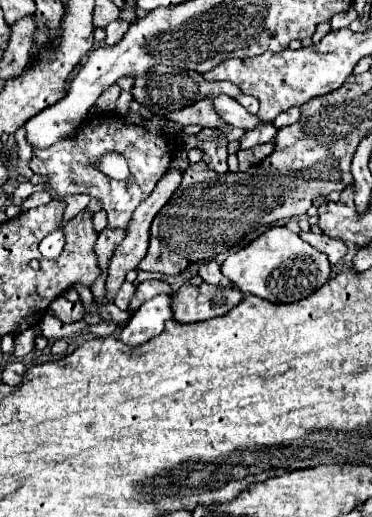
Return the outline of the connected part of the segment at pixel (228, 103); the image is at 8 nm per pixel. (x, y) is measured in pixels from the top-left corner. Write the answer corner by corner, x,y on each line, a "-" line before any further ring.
216,96
216,98
212,98
212,102
214,102
214,108
216,108
216,112
230,124
230,126
234,126
234,128
242,128
242,130
254,130
254,128
258,128
260,124
262,124
262,120
258,118
258,116
254,116
254,114
250,114
248,110
244,110
234,98
230,98
230,96

